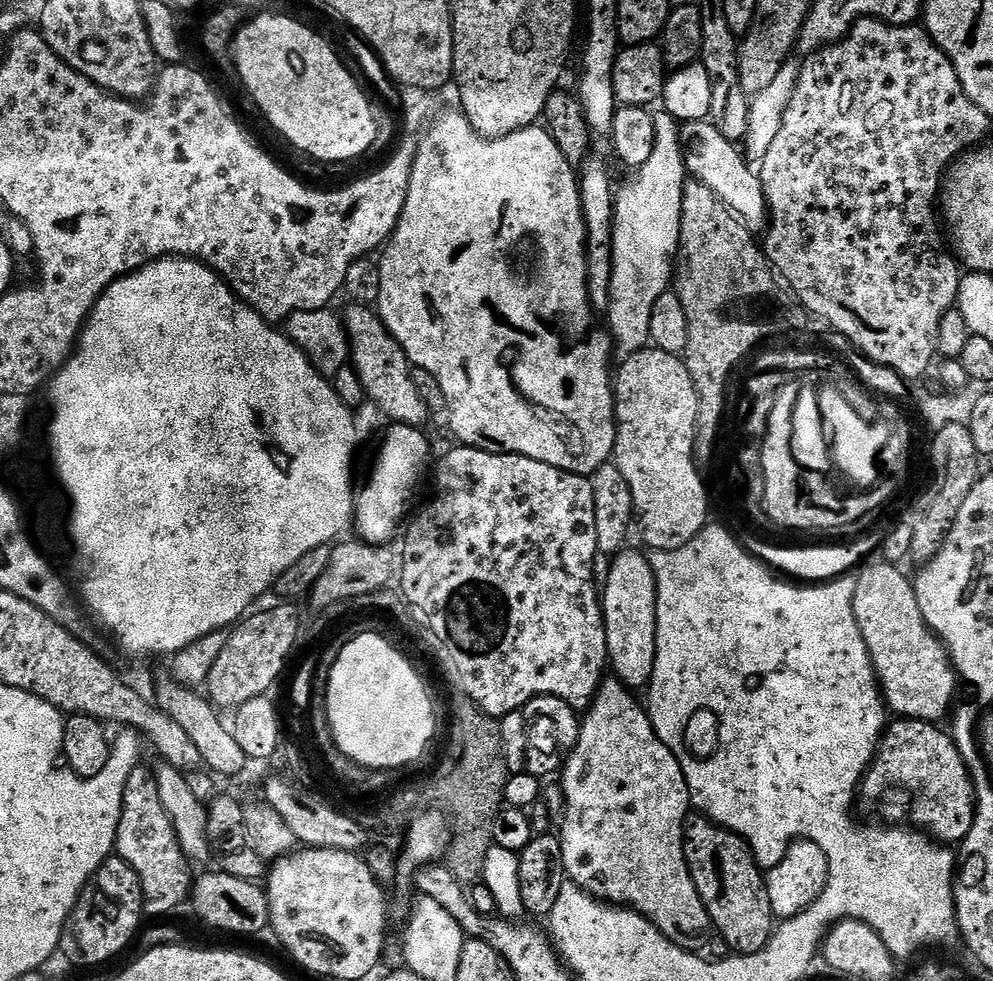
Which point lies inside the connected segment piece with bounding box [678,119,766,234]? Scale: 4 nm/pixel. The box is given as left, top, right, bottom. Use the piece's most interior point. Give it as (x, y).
(709, 158)

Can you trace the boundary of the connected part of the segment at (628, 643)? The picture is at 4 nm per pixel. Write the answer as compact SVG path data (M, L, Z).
M630 551L620 552L611 561L608 581L602 584L602 611L611 675L625 688L637 690L647 685L656 653L656 579L649 561Z

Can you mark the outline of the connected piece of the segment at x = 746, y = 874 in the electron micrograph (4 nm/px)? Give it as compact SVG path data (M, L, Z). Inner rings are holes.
M689 815L683 823L680 848L688 877L709 918L711 927L727 949L738 954L751 953L757 940L765 935L768 910L765 906L756 878L758 866L751 849L736 833L715 825L707 817Z

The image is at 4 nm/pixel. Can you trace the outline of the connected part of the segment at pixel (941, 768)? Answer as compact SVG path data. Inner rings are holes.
M896 718L885 727L883 736L880 737L880 744L876 747L876 755L872 757L872 763L868 765L867 772L864 773L858 784L858 800L868 808L873 808L881 816L883 823L888 826L911 826L927 834L933 841L939 842L945 846L956 846L964 841L966 834L972 825L972 818L976 814L976 794L972 791L972 779L968 773L968 768L964 764L960 752L956 748L956 743L952 741L951 735L944 732L935 723L927 720L909 720L907 718Z

